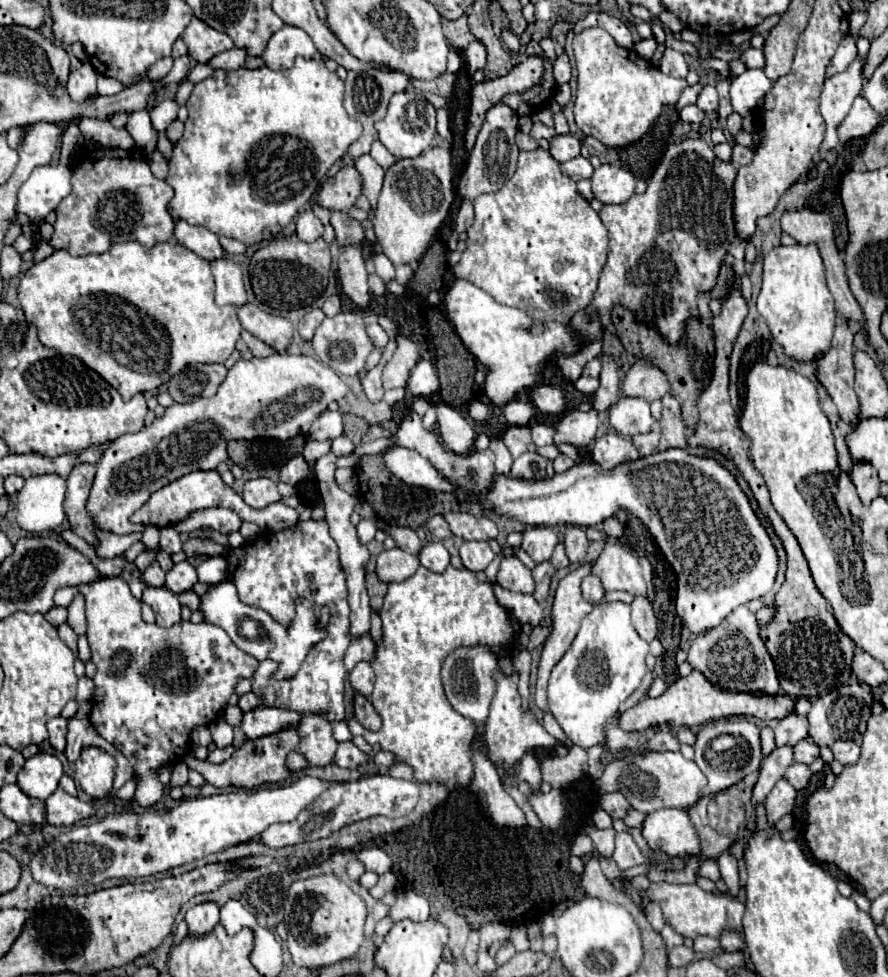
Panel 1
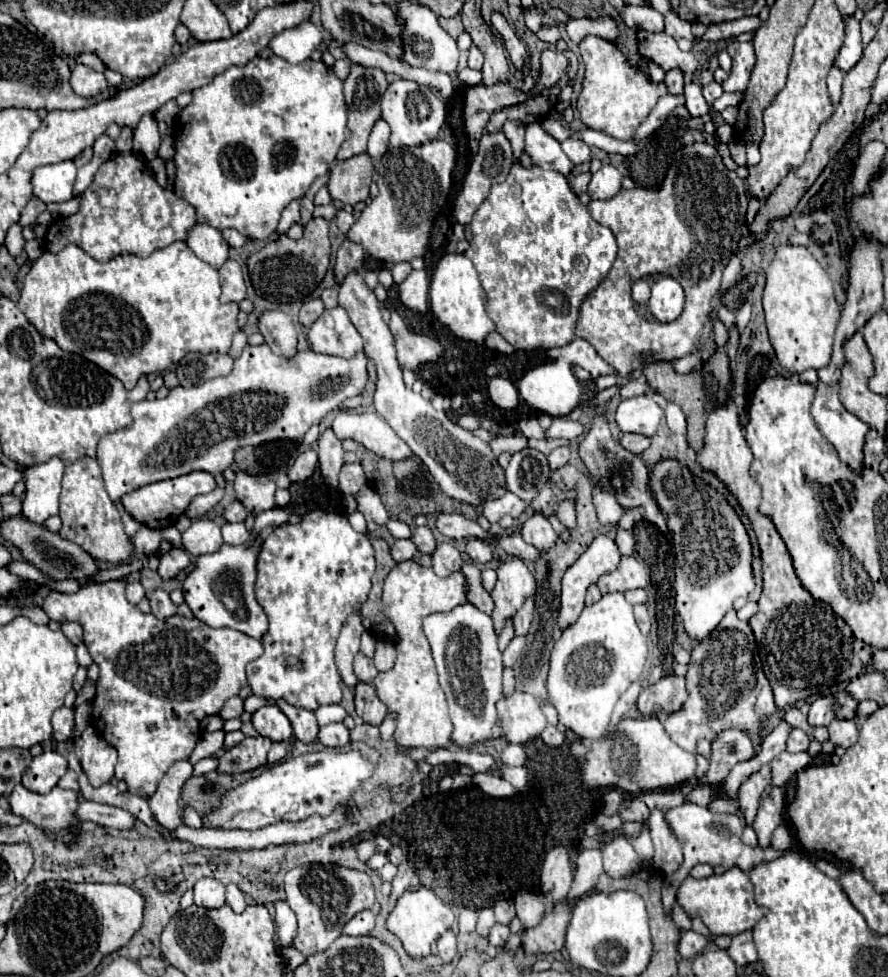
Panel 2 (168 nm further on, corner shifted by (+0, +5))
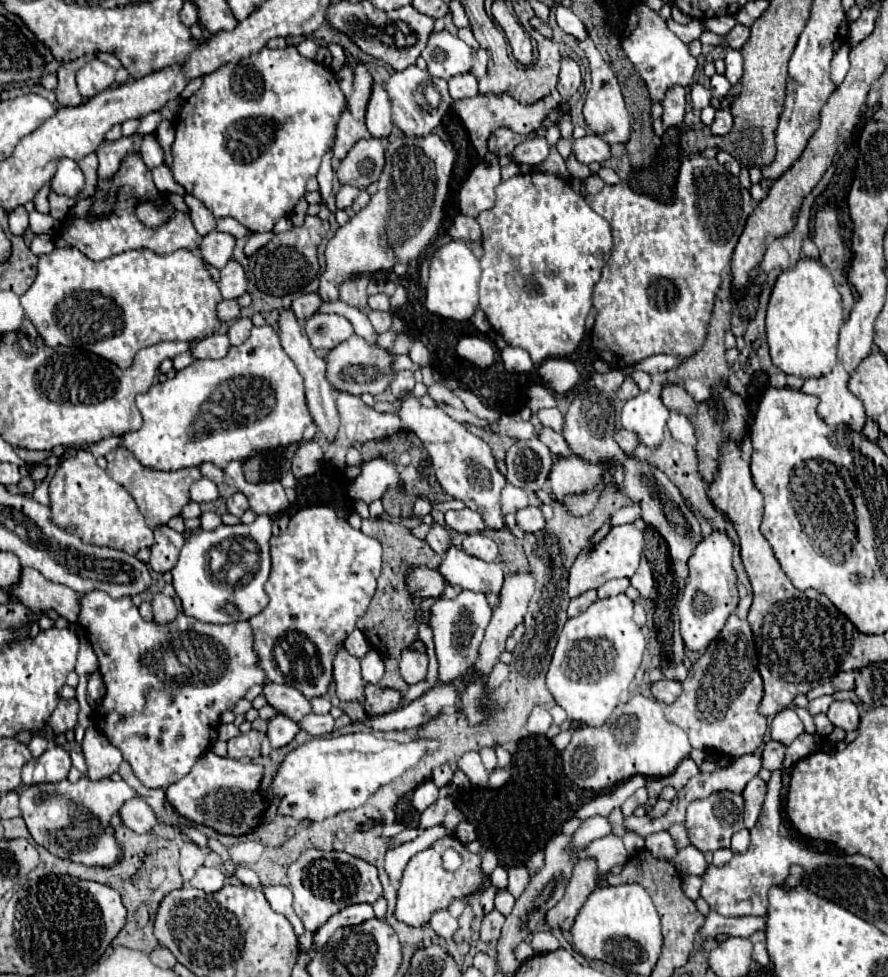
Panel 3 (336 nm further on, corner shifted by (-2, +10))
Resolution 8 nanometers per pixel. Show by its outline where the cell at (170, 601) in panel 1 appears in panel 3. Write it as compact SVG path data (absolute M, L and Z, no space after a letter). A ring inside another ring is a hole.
M155 594L151 604L153 604L153 614L155 614L153 622L157 622L157 624L167 624L179 614L173 598L169 598L165 594Z

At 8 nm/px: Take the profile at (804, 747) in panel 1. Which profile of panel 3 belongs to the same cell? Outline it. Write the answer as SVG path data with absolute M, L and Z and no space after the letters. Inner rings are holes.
M783 708L771 720L771 738L781 744L791 744L803 732L803 724L793 708Z

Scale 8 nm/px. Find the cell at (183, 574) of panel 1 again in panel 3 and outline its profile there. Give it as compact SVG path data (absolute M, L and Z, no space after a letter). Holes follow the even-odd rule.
M169 526L155 528L155 544L151 546L151 558L149 566L155 572L167 572L171 566L175 566L175 558L179 556L179 550L185 542L183 534L171 530Z

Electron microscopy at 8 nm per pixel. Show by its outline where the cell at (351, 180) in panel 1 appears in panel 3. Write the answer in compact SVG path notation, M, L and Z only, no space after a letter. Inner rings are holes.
M383 138L359 140L337 168L341 184L351 184L365 190L371 182L377 182L385 166L385 142Z

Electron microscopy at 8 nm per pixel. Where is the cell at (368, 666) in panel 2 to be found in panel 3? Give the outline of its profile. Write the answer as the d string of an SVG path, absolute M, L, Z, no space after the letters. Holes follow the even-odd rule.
M355 628L355 630L345 638L343 648L345 648L349 654L361 658L361 656L367 654L367 650L369 650L369 642L367 642L367 638L363 636L363 632Z

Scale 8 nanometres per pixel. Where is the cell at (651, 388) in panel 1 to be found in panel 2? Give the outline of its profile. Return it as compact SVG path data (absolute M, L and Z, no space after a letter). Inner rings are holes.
M631 379L629 383L625 383L625 385L621 387L621 397L627 399L627 397L633 397L633 395L643 395L643 393L647 393L647 391L649 391L649 385L647 385L647 383L641 383L641 381Z

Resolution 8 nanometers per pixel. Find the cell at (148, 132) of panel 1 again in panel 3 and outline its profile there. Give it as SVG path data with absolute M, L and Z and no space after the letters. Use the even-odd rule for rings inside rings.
M149 136L143 140L143 146L141 146L141 156L143 156L143 162L149 166L149 168L157 168L163 164L163 148L159 146L159 142Z

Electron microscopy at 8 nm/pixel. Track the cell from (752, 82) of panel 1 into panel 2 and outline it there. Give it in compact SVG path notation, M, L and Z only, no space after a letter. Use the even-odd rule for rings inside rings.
M735 91L735 93L723 93L715 103L713 103L713 109L715 111L723 111L725 107L729 105L739 105L743 101L743 91Z

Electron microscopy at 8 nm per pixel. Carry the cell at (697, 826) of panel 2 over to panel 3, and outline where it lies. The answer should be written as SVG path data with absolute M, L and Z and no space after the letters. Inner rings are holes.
M719 790L713 792L705 800L695 800L687 806L687 820L685 820L689 840L695 848L701 852L715 852L719 848L729 848L733 832L743 828L743 796L735 794L731 790Z

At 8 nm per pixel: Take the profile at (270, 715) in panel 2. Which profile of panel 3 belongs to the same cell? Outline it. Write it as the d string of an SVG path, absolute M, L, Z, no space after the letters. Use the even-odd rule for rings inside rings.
M279 714L277 718L269 720L267 738L271 740L271 748L281 748L281 746L287 746L297 732L299 732L299 726L291 718Z

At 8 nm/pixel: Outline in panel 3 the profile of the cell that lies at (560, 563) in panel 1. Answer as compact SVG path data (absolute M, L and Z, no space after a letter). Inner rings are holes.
M469 508L445 512L445 522L447 522L449 528L453 528L453 530L457 530L457 532L463 532L463 534L483 532L483 530L485 530L481 516L475 514L473 510L469 510Z

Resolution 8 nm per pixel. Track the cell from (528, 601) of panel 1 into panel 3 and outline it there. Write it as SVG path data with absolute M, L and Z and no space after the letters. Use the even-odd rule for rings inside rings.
M451 546L443 556L439 572L449 584L481 594L499 594L505 578L505 572L501 576L499 562L483 562L479 558L471 558L455 546Z

